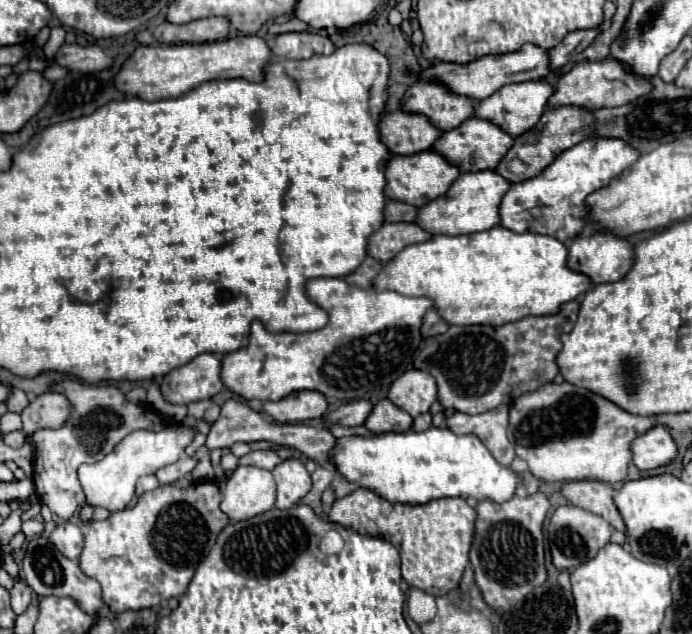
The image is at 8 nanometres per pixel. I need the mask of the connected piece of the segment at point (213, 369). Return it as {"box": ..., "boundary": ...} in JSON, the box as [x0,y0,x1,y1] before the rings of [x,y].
{"box":[160,354,222,404],"boundary":[[[200,354],[192,362],[168,372],[160,392],[170,404],[190,404],[208,400],[222,390],[220,360],[214,354]]]}

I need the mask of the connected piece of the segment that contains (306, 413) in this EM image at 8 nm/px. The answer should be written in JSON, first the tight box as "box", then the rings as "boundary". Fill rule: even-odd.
{"box":[262,390,328,422],"boundary":[[[300,390],[278,402],[264,402],[262,412],[276,422],[302,422],[326,414],[328,402],[316,390]]]}

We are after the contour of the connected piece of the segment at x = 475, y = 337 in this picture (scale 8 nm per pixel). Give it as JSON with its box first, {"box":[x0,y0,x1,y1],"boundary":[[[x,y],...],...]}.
{"box":[414,300,578,414],"boundary":[[[572,300],[560,306],[558,314],[552,316],[526,316],[522,320],[502,326],[450,326],[448,332],[428,338],[414,356],[414,368],[430,372],[438,382],[438,402],[444,408],[454,408],[464,414],[482,414],[494,410],[500,404],[514,402],[520,394],[532,392],[542,384],[548,384],[558,374],[556,356],[562,348],[560,334],[570,332],[576,324],[578,302]]]}

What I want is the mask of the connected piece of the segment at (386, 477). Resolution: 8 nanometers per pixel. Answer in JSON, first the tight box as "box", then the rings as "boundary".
{"box":[330,426,520,504],"boundary":[[[434,426],[424,432],[410,430],[338,438],[330,462],[348,482],[368,488],[388,502],[402,504],[426,504],[446,496],[506,502],[514,496],[520,482],[510,468],[494,460],[476,436],[458,436],[448,428]]]}

